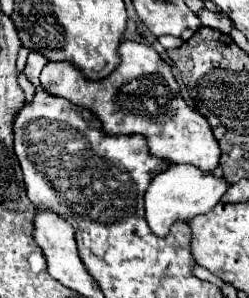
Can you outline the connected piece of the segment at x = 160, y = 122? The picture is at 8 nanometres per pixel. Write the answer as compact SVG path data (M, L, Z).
M123 41L119 45L121 63L117 69L101 79L89 81L75 65L47 63L41 71L41 85L57 95L65 97L75 105L91 109L103 123L103 131L109 135L145 135L149 151L155 157L171 163L189 163L203 171L213 171L219 165L221 149L215 141L207 119L191 109L179 93L179 85L171 73L171 67L157 55L149 45Z

